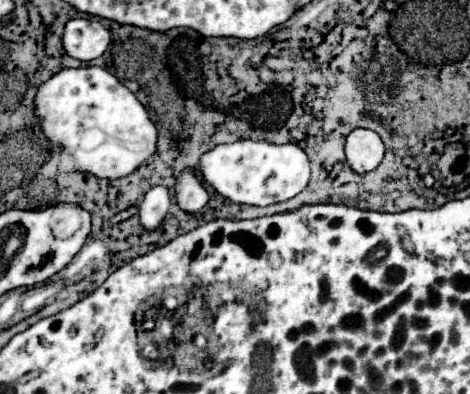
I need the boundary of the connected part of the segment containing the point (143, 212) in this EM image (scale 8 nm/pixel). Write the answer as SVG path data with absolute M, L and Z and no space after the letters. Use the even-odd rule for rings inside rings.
M154 186L140 206L140 222L146 230L154 230L162 224L170 206L170 190L166 186Z

